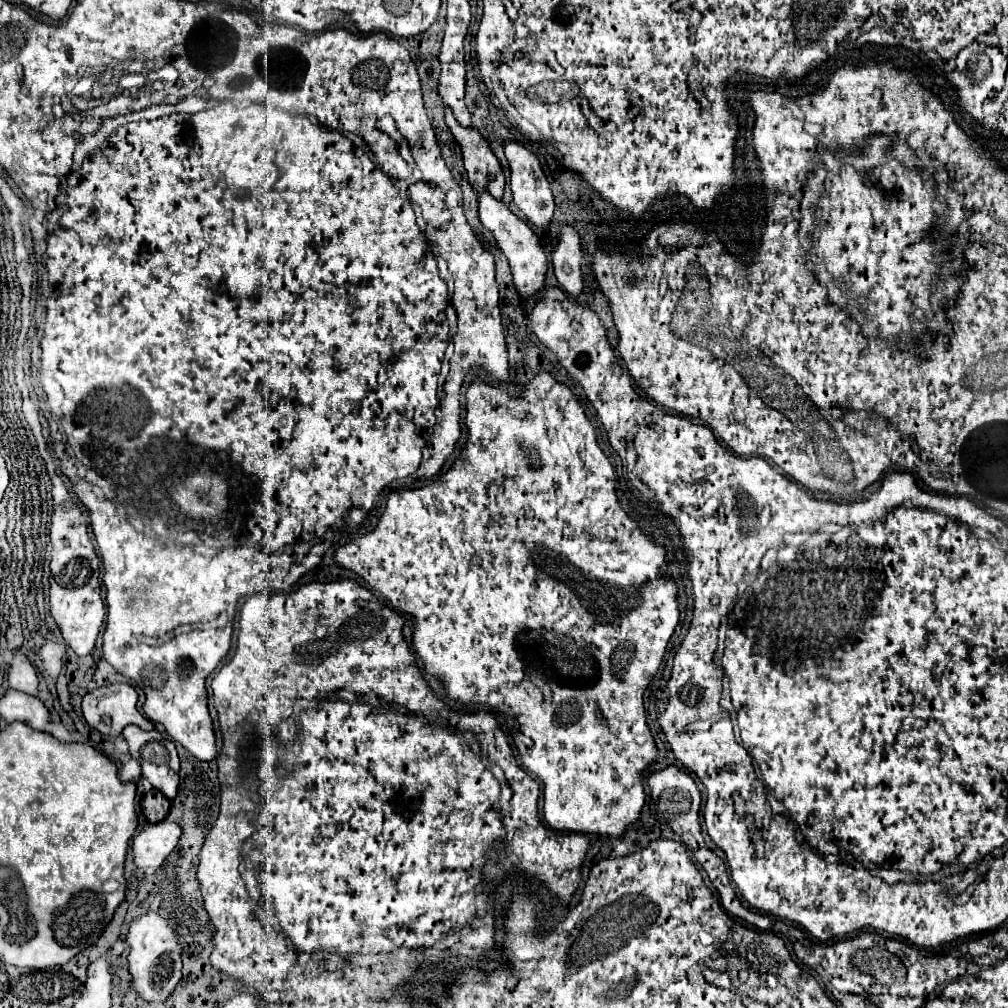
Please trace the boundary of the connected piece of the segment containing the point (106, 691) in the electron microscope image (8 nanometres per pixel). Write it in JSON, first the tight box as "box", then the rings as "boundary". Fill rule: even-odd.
{"box":[82,683,154,737],"boundary":[[[112,683],[90,691],[82,701],[82,713],[88,725],[110,737],[118,737],[126,725],[138,725],[146,731],[154,729],[154,723],[138,711],[136,703],[138,693],[128,683]],[[104,715],[110,715],[110,725],[102,723]]]}

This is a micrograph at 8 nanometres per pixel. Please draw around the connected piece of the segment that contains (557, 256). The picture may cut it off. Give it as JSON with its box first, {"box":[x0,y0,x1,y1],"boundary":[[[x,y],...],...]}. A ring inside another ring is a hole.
{"box":[552,225,586,297],"boundary":[[[566,225],[562,227],[562,237],[554,247],[552,253],[552,263],[554,263],[554,273],[562,289],[566,293],[580,297],[586,289],[584,285],[584,275],[582,275],[582,249],[580,249],[580,237],[578,233]]]}

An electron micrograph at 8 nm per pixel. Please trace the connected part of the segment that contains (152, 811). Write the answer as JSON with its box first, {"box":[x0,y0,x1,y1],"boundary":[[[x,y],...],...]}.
{"box":[142,789,170,823],"boundary":[[[156,789],[148,791],[142,799],[142,811],[150,823],[164,821],[168,815],[168,809],[170,809],[170,801],[164,795],[160,795],[160,791]]]}

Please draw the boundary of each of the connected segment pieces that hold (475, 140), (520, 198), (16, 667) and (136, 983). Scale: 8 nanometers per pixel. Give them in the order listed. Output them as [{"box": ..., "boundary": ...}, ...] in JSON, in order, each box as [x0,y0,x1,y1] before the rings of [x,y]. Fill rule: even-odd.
[{"box":[446,111,504,199],"boundary":[[[446,111],[446,125],[462,147],[464,169],[468,173],[468,181],[476,193],[490,193],[496,199],[502,199],[504,193],[504,171],[494,157],[490,145],[482,139],[482,135],[472,127],[464,129],[452,113]]]},{"box":[504,141,554,229],"boundary":[[[510,141],[504,143],[504,153],[506,153],[508,163],[510,163],[510,189],[512,189],[516,207],[528,217],[528,221],[534,227],[548,229],[552,215],[554,215],[554,197],[550,191],[550,183],[540,167],[540,161],[536,159],[534,153],[524,149],[520,143],[510,143]]]},{"box":[8,653,38,695],"boundary":[[[16,653],[12,663],[10,663],[10,671],[8,671],[8,683],[12,689],[36,695],[38,693],[38,675],[36,669],[30,665],[30,661],[22,655]]]},{"box":[126,913,182,1003],"boundary":[[[146,913],[130,925],[126,941],[130,945],[128,969],[132,977],[130,981],[132,991],[136,991],[138,997],[150,1003],[166,1001],[174,987],[178,985],[178,981],[182,979],[182,959],[180,959],[182,947],[178,943],[176,931],[158,913]]]}]

